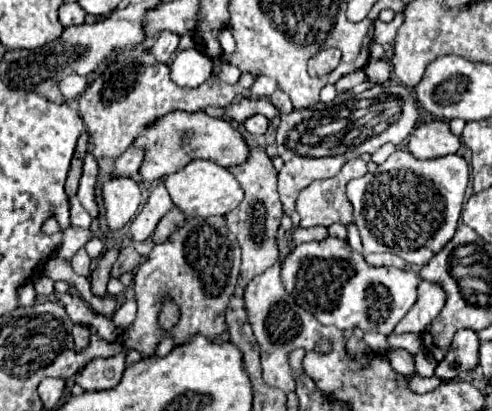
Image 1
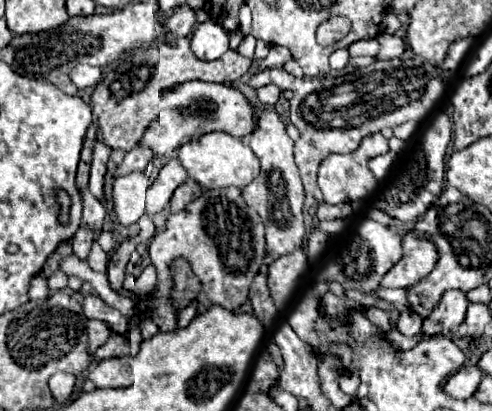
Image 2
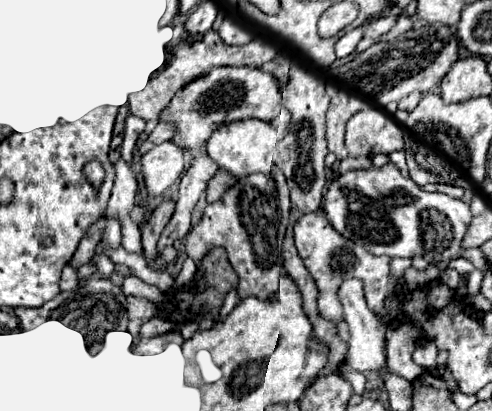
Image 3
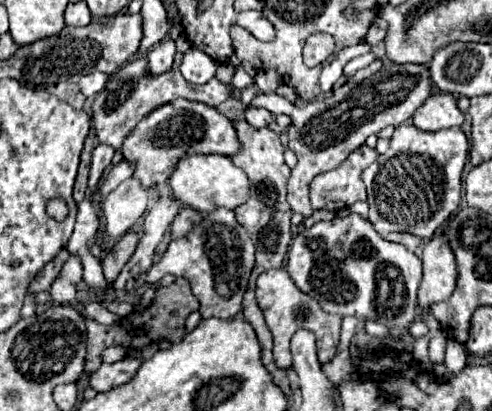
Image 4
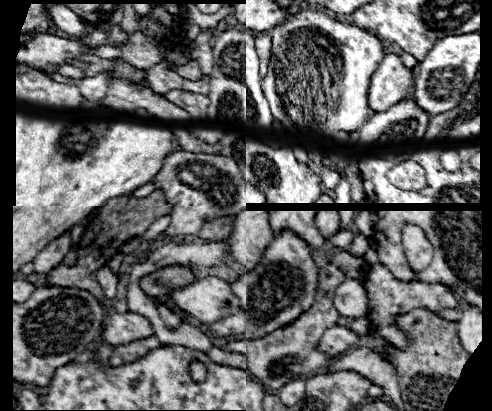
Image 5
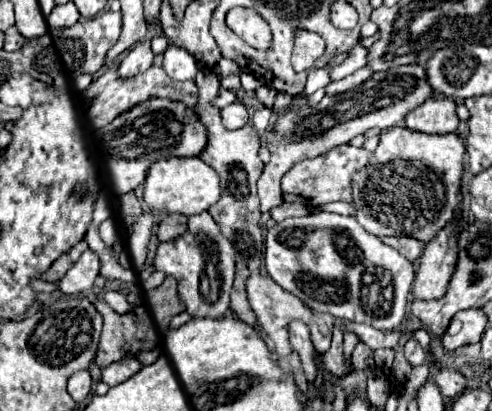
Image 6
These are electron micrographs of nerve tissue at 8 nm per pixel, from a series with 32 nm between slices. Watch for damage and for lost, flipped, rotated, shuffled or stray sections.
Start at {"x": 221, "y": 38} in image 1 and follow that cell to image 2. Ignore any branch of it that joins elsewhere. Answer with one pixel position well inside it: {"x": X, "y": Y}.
{"x": 245, "y": 17}

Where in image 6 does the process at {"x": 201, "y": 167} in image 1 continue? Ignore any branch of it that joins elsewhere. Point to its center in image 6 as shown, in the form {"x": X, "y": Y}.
{"x": 184, "y": 186}

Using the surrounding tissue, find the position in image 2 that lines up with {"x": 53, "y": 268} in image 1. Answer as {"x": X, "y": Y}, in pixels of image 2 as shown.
{"x": 68, "y": 262}

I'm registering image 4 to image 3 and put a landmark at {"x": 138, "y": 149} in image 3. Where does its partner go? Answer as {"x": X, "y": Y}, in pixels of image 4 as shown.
{"x": 103, "y": 185}

